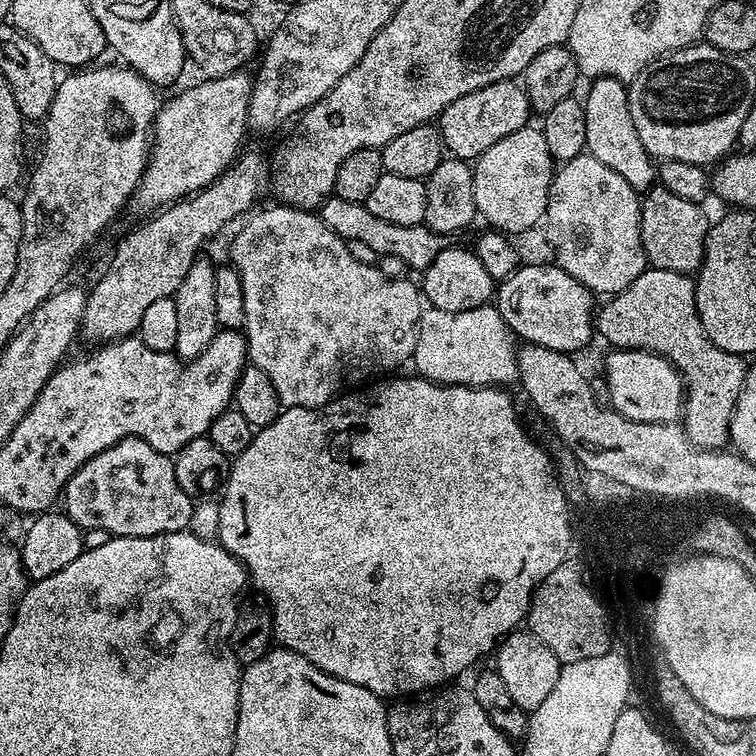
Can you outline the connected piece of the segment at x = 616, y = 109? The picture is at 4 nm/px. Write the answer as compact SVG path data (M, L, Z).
M609 76L597 77L591 84L588 96L583 101L587 151L598 158L598 162L605 163L626 178L626 182L638 194L643 194L655 185L656 168L630 117L627 87L623 81Z

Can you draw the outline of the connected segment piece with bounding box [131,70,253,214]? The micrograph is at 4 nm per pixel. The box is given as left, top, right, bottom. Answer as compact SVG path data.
M244 70L217 80L204 78L199 81L201 84L170 97L157 107L148 165L144 167L140 184L131 198L138 211L152 214L187 196L195 196L213 184L237 159L244 132L249 131L252 81L253 77Z

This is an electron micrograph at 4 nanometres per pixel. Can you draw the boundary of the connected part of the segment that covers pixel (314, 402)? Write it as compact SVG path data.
M291 206L275 207L264 208L257 216L249 215L239 225L241 228L237 230L236 237L232 240L230 264L240 275L242 298L246 300L246 318L242 331L245 340L248 341L248 358L255 368L262 370L270 377L270 382L274 382L274 390L278 390L278 398L284 408L323 408L325 404L331 404L341 394L355 389L373 378L395 373L399 369L396 368L399 364L406 363L407 365L412 360L417 324L422 311L422 292L417 285L415 288L408 280L387 280L378 269L371 268L370 265L363 264L358 257L352 256L351 250L353 251L353 249L342 237L334 234L334 230L330 230L320 221L320 217L315 211Z

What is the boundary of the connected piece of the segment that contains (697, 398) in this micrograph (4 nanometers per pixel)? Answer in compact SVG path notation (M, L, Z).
M647 267L626 290L609 295L594 316L594 328L613 349L639 349L663 356L684 382L682 427L690 443L720 450L729 443L734 406L744 385L746 360L708 340L695 304L696 281L691 275Z

